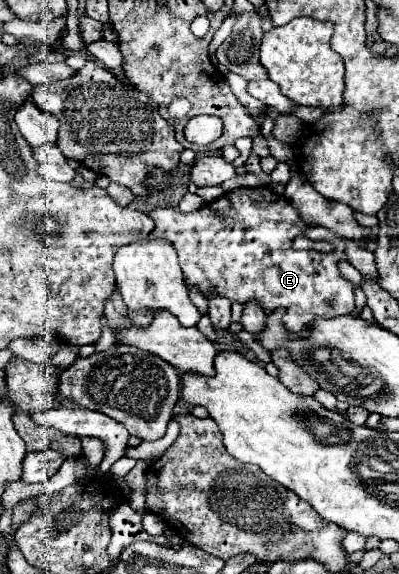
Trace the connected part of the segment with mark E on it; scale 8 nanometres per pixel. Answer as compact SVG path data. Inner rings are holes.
M267 186L239 188L233 192L227 192L221 198L205 204L201 210L191 214L181 214L179 208L169 206L169 208L157 208L149 212L149 216L155 220L155 230L149 236L165 238L175 244L185 282L199 286L203 294L207 294L207 290L215 286L219 294L227 296L231 302L245 304L255 298L265 312L271 312L283 306L287 308L287 314L283 316L285 328L299 336L305 336L305 328L309 328L317 316L331 318L339 314L351 314L355 310L353 284L345 280L337 270L337 262L345 258L343 240L341 238L337 240L335 236L329 238L329 242L333 244L331 252L295 250L291 246L295 238L295 230L299 230L299 226L307 230L307 224L299 218L299 212L281 194L271 192Z

